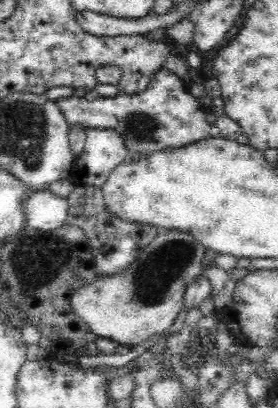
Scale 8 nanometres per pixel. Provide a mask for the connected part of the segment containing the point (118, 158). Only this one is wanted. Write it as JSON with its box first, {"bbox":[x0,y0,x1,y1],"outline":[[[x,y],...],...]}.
{"bbox":[74,129,129,186],"outline":[[[89,129],[85,148],[74,168],[80,170],[80,184],[103,186],[112,170],[128,160],[129,148],[125,138],[116,130]]]}

